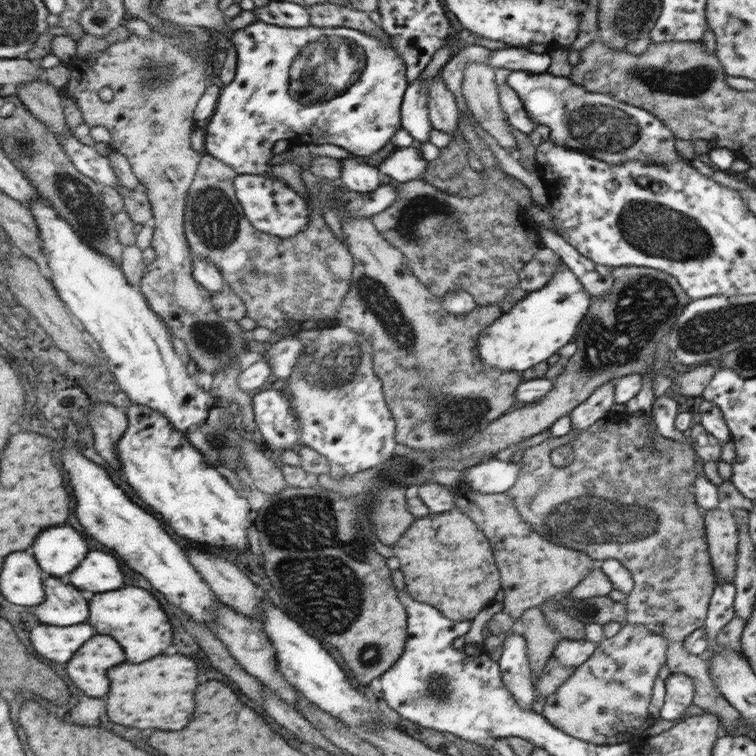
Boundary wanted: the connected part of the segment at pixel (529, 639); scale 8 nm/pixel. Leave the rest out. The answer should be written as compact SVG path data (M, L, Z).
M541 605L528 608L520 618L520 634L526 641L528 661L532 669L532 683L536 686L538 675L552 657L564 638L553 630L545 620Z

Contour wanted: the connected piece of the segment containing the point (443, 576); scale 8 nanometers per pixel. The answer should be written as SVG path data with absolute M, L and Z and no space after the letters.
M455 506L446 512L430 512L426 517L416 518L392 547L396 558L400 561L399 569L404 575L406 592L414 600L436 607L444 617L470 621L480 610L488 607L500 590L500 572L496 568L495 554L492 554L490 545L470 517L466 516L466 513L458 512Z

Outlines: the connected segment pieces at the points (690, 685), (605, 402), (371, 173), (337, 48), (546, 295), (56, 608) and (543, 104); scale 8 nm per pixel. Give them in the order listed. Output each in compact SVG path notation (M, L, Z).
M672 673L664 683L666 694L660 717L664 720L684 720L684 710L695 700L695 683L681 673Z
M616 380L603 385L587 401L572 409L569 416L572 419L572 431L574 433L584 433L596 421L605 417L612 408L617 408L615 404L615 382Z
M342 159L340 181L349 189L360 194L374 192L380 187L378 168L364 163L359 159Z
M258 22L238 29L231 36L231 44L235 46L237 52L237 67L234 79L221 91L214 110L214 116L210 118L205 126L204 152L215 156L217 160L228 163L238 174L254 174L269 176L268 171L272 168L271 158L272 146L276 140L288 140L292 144L308 145L340 145L340 148L348 150L358 157L374 157L378 151L403 128L402 125L402 104L403 97L406 96L407 66L404 59L398 55L398 51L392 45L392 37L388 35L386 41L364 34L359 30L351 28L318 28L318 26L304 26L304 28L288 28L273 25L272 23Z
M566 265L560 266L544 289L526 292L526 296L516 302L510 312L503 312L501 318L482 330L475 347L478 358L487 366L522 373L533 368L534 364L548 360L554 350L558 352L566 346L588 314L588 308L590 294L583 283Z
M60 578L46 580L48 602L36 606L36 614L42 622L52 626L74 626L88 622L90 618L90 600L74 584L66 584Z
M524 70L509 71L506 82L514 89L528 117L538 125L550 127L549 140L571 150L585 152L593 158L622 163L640 160L644 163L680 161L674 150L674 136L656 114L631 103L620 102L604 93L587 91L570 78Z

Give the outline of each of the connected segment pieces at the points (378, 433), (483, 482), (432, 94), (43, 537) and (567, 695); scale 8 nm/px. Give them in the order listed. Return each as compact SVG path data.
M331 324L320 328L320 336L310 340L304 346L305 354L293 376L288 380L292 393L292 407L300 421L300 444L310 446L329 460L330 475L334 479L374 469L383 465L394 453L398 453L398 442L395 440L396 423L386 401L383 382L374 368L374 350L371 343L352 332L348 326Z
M505 457L493 458L483 464L464 469L466 479L474 491L483 494L507 493L515 484L520 472L520 462L511 462Z
M439 76L430 78L428 81L430 81L430 88L428 88L430 122L434 129L455 136L461 119L456 98L446 88L444 81Z
M58 526L40 534L40 542L34 546L36 556L46 572L54 576L72 574L88 556L88 538L72 526Z
M624 622L620 632L597 645L595 653L578 665L567 682L548 695L538 710L558 730L584 742L629 742L652 724L648 705L654 680L666 665L668 643L647 625Z

